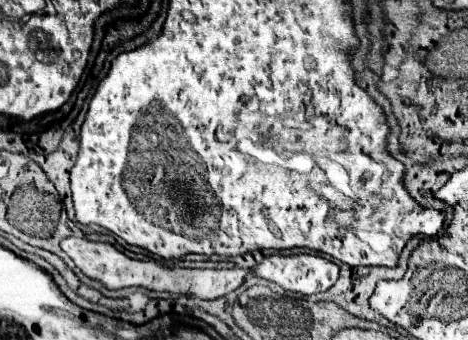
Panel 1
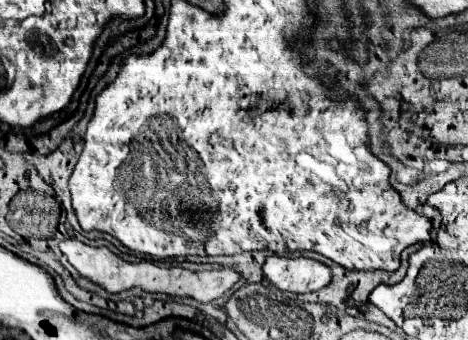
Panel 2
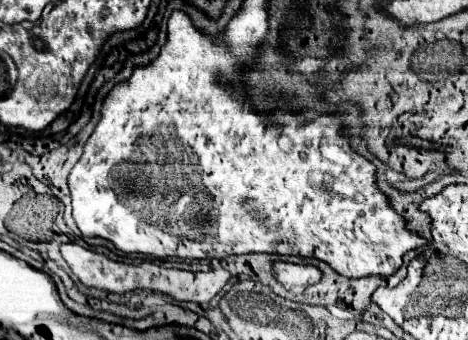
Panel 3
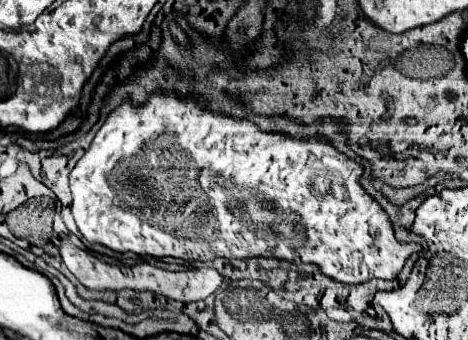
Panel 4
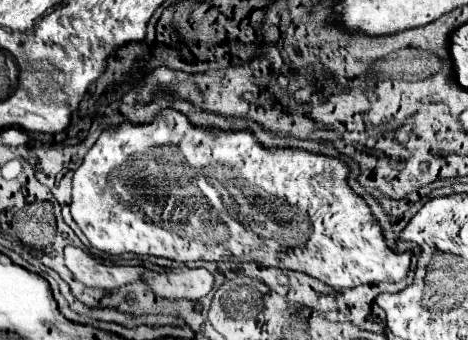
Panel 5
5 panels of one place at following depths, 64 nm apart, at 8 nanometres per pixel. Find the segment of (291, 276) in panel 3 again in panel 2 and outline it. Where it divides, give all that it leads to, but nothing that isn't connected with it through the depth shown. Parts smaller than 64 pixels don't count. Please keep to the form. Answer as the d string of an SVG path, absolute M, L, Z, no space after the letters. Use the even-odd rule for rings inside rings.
M268 256L262 266L264 276L286 292L316 292L328 286L332 279L332 270L312 258L286 258L286 256Z

